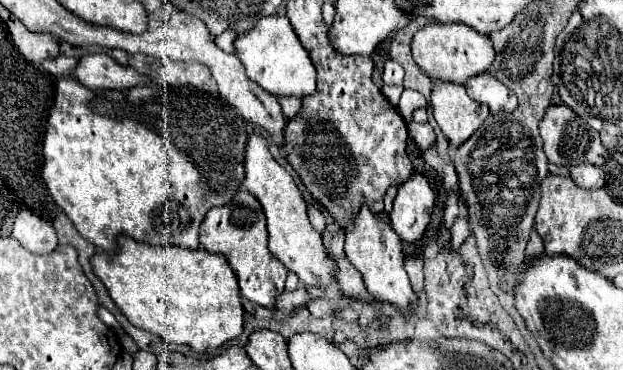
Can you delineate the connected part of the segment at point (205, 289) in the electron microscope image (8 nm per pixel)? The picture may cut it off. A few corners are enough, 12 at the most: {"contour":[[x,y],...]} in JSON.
{"contour":[[120,237],[92,269],[126,319],[210,353],[244,329],[224,255]]}

